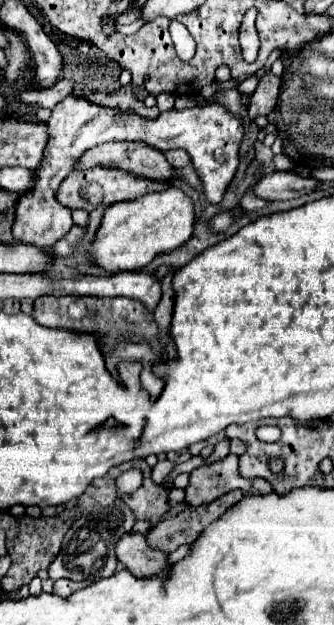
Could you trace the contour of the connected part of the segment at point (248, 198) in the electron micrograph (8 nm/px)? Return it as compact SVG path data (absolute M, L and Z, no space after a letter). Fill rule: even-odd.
M248 189L241 199L241 207L248 212L259 210L267 206L268 202L256 197Z

